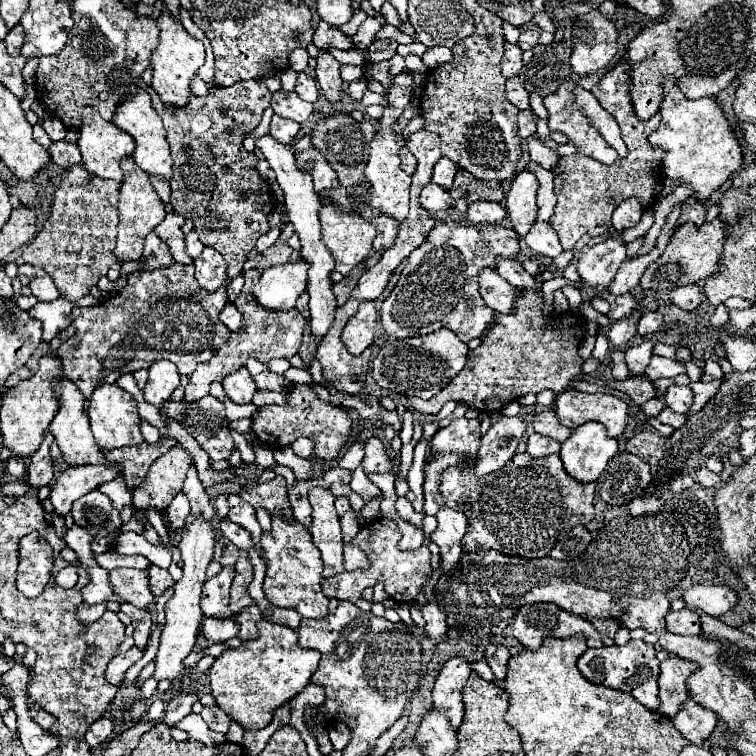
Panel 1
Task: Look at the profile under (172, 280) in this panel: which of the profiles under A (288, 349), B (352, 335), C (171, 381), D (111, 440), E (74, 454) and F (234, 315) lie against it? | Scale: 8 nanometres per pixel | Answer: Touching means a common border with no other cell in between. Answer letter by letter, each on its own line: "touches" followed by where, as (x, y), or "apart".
A: touches (212, 356)
B: apart
C: touches (166, 359)
D: touches (97, 386)
E: touches (74, 385)
F: touches (220, 319)

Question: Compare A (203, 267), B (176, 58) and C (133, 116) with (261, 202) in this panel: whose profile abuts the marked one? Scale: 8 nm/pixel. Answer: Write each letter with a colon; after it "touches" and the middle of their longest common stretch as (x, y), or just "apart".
A: touches (223, 258)
B: touches (166, 102)
C: touches (165, 132)

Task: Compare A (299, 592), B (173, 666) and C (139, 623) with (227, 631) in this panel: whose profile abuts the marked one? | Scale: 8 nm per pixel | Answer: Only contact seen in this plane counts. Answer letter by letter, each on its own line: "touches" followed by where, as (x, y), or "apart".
A: apart
B: touches (199, 625)
C: apart

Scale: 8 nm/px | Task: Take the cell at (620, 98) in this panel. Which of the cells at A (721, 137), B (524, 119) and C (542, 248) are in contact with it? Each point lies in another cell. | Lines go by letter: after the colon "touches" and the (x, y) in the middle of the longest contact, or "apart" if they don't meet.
A: touches (658, 145)
B: apart
C: touches (557, 235)

